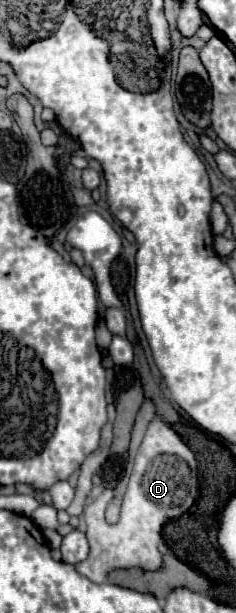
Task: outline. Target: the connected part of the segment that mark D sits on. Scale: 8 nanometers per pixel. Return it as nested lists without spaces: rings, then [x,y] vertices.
[[[160,418],[148,424],[146,436],[134,460],[134,470],[124,494],[120,520],[108,524],[104,518],[86,518],[86,538],[90,554],[76,564],[76,570],[92,582],[104,582],[106,574],[114,568],[144,568],[158,570],[162,556],[158,544],[162,542],[160,530],[168,518],[182,516],[196,500],[198,494],[198,464],[194,452],[182,438]]]

